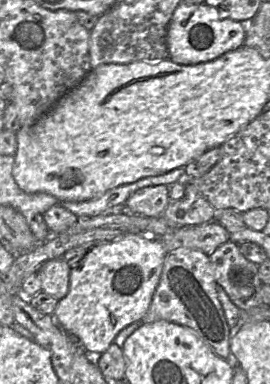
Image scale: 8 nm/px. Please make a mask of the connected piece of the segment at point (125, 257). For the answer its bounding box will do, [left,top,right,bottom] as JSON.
[53,234,167,356]

